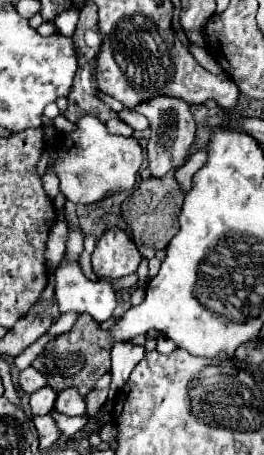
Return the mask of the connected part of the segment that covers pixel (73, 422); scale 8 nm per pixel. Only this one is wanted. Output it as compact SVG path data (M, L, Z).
M52 409L49 414L53 417L57 427L66 436L72 436L80 431L89 421L89 417L86 415L69 417L58 413L55 409Z

